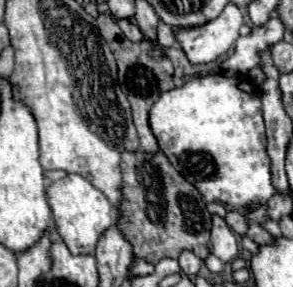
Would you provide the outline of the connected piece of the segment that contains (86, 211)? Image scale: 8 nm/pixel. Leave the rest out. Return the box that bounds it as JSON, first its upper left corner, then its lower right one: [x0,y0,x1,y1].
[47,175,111,255]

